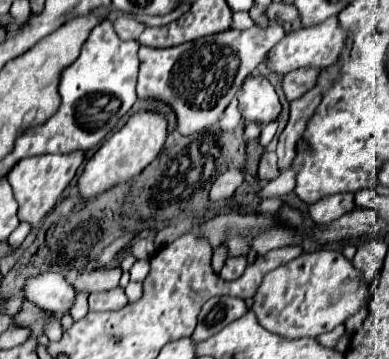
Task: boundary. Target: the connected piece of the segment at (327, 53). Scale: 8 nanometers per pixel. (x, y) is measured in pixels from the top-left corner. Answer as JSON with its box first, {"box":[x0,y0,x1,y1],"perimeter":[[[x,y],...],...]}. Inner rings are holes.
{"box":[269,16,347,74],"perimeter":[[[337,16],[327,18],[325,22],[321,22],[313,28],[293,30],[291,34],[283,36],[283,40],[277,46],[273,46],[273,50],[269,52],[271,70],[275,70],[279,74],[287,74],[289,70],[295,70],[295,68],[301,68],[301,66],[315,66],[315,68],[323,70],[323,68],[331,66],[333,62],[337,62],[337,58],[345,50],[345,44],[347,44],[347,32],[341,30]]]}

